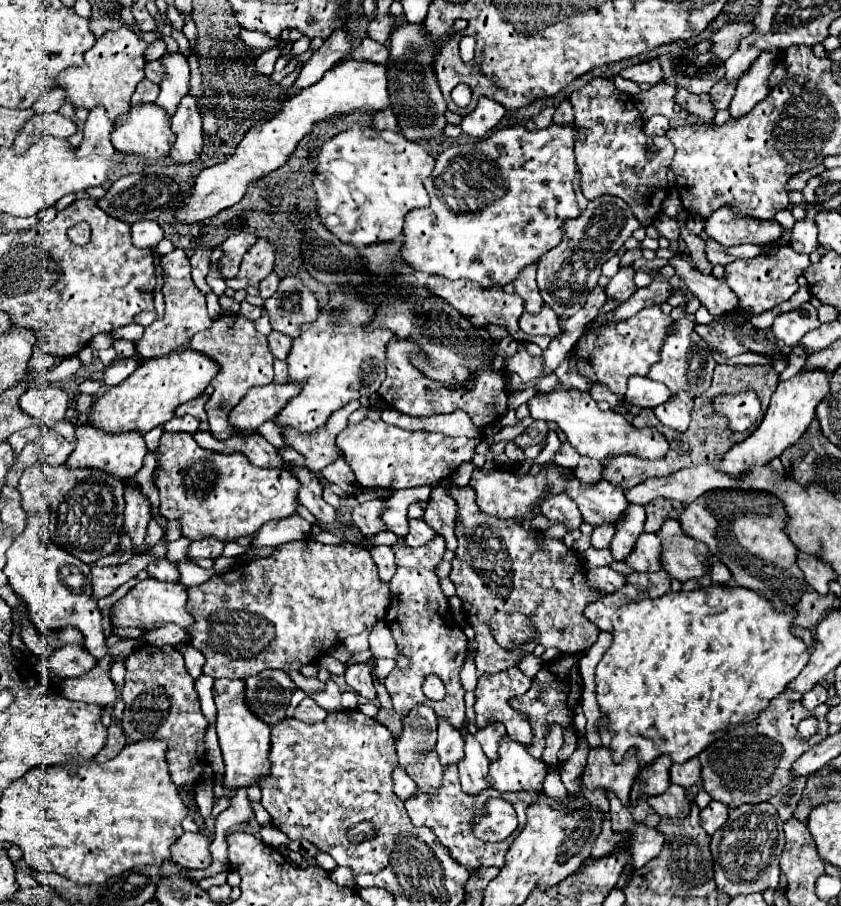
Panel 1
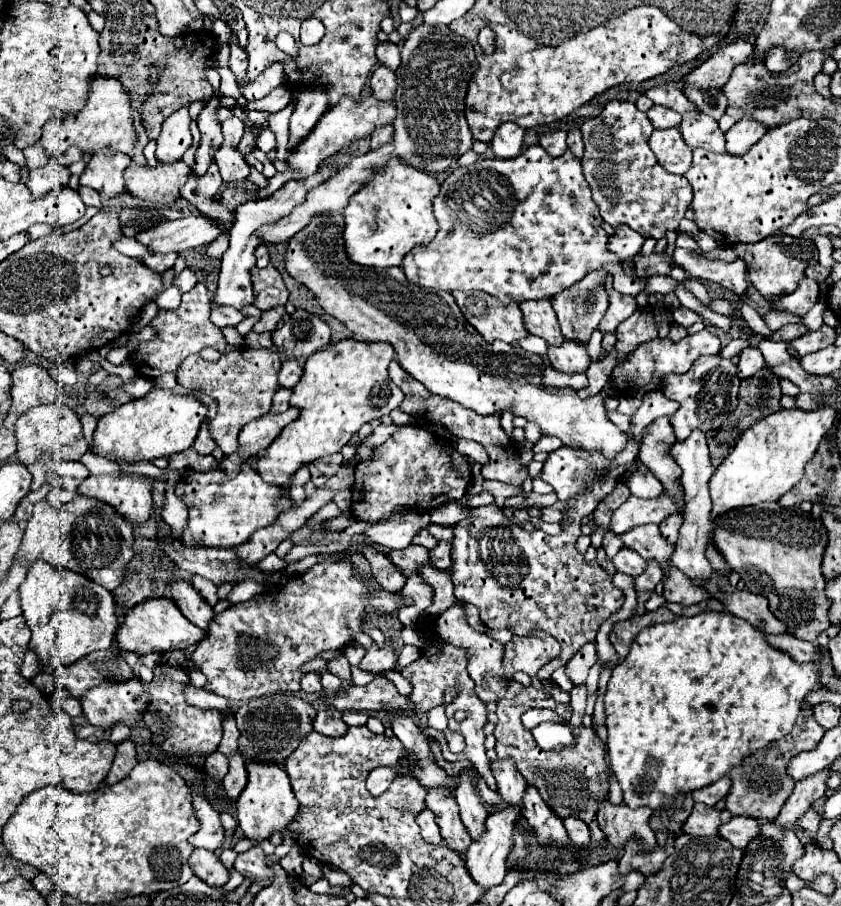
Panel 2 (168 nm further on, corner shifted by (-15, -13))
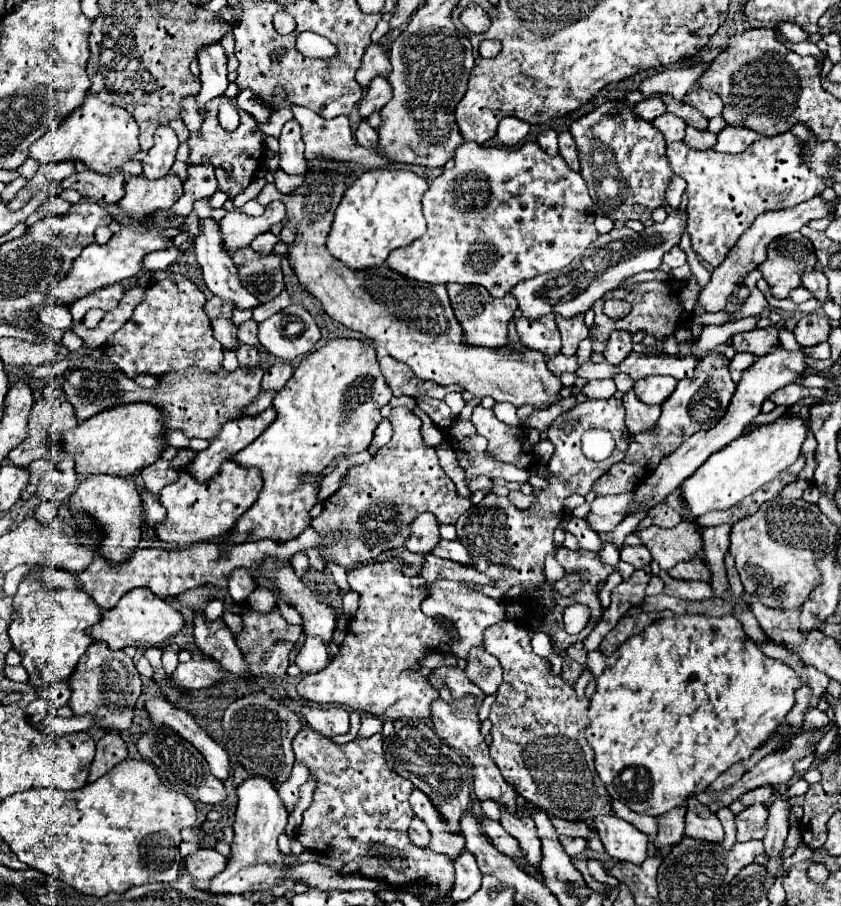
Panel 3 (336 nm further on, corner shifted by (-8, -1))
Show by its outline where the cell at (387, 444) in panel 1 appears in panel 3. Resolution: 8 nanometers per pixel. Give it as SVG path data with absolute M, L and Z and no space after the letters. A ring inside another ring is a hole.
M395 407L391 409L391 425L393 425L393 437L391 441L379 449L379 453L367 463L367 465L359 465L355 469L349 471L343 487L331 495L327 501L323 501L323 511L319 517L315 517L311 521L311 527L317 535L323 537L323 543L317 547L321 559L333 561L345 569L353 569L365 563L375 561L383 551L393 551L393 549L401 549L405 545L405 539L409 539L409 523L413 523L413 519L425 511L433 513L439 523L447 523L447 525L455 525L457 519L473 505L469 497L459 497L455 483L447 477L447 473L441 469L439 459L437 459L437 451L433 447L427 447L423 443L421 437L421 419L413 415L413 411L405 409L405 407ZM373 515L375 521L363 521L363 517ZM335 533L347 533L345 539L337 539Z

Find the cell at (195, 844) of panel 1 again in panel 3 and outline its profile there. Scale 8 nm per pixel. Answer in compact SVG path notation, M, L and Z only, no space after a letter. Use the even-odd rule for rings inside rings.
M197 849L189 857L185 857L183 863L189 875L199 881L211 881L225 869L225 857L215 849Z

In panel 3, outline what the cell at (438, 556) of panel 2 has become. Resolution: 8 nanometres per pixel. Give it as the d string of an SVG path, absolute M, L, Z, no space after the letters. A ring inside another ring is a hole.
M441 539L439 543L437 543L437 547L433 549L433 555L437 555L437 557L441 557L441 559L451 559L451 561L455 561L455 563L461 563L461 565L473 565L473 557L467 553L467 549L465 549L465 545L463 543L459 543L457 539L455 541L445 541L445 539Z

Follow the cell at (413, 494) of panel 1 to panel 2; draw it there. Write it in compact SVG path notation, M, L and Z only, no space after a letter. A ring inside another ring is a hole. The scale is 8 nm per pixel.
M422 529L418 535L414 535L414 539L412 539L412 543L416 543L416 545L422 545L422 547L426 547L426 549L432 549L432 547L436 547L436 539L426 531L426 529Z

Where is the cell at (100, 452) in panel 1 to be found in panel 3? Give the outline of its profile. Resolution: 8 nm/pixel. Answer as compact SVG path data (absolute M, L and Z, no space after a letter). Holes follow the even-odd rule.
M89 475L79 483L77 491L69 499L71 513L87 513L101 527L103 541L97 545L97 553L105 557L113 565L121 565L131 559L131 553L137 549L141 541L141 525L143 525L143 507L139 493L135 491L135 483L131 477L115 477L115 475Z

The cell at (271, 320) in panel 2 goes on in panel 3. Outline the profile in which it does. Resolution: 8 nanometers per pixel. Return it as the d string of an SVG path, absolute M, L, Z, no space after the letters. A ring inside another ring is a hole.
M253 319L247 321L247 323L243 323L243 325L239 327L239 341L245 343L245 345L251 345L251 347L261 349L261 343L259 343L259 339L257 339L257 323L255 323Z

